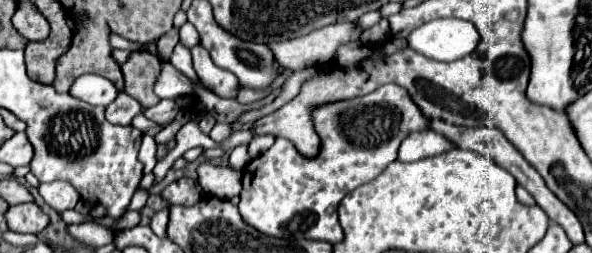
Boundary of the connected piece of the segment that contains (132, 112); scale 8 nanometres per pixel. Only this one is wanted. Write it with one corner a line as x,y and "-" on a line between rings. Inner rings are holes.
120,93
118,99
106,107
106,119
114,125
130,125
135,116
144,112
145,109
134,99
128,99
124,93

